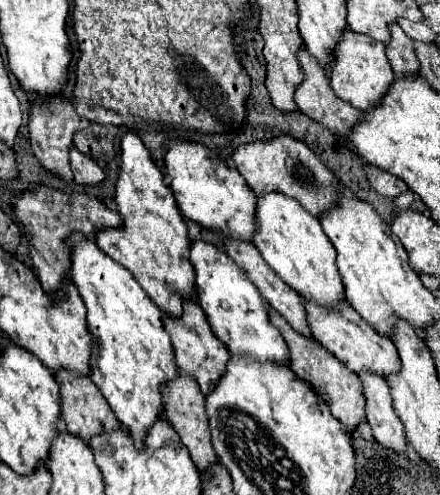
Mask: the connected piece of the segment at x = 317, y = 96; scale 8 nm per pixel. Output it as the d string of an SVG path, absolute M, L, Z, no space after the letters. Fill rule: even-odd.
M306 45L300 47L300 51L298 51L298 61L300 61L300 67L302 67L302 73L304 73L304 79L302 79L302 83L296 87L296 93L294 93L296 103L298 103L298 109L300 109L302 113L306 113L308 117L320 121L320 123L322 123L324 127L328 127L334 135L346 137L348 131L350 131L350 127L362 117L362 111L354 109L350 103L346 103L346 101L342 101L342 99L338 99L338 97L334 95L332 87L328 85L328 75L326 75L326 71L324 71L322 65L314 59L314 55L308 53Z

